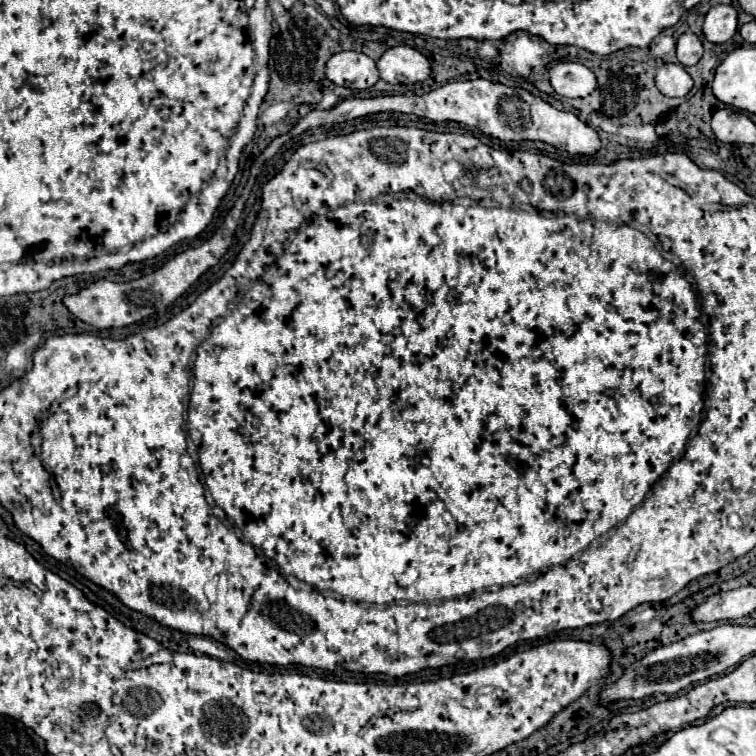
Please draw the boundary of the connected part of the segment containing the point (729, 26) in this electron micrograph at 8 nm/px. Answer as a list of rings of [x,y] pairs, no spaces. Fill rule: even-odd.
[[[714,5],[704,19],[704,37],[712,43],[726,43],[734,37],[738,27],[738,13],[732,5]]]

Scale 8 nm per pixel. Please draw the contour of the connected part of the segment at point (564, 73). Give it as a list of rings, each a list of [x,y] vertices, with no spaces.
[[[560,61],[550,67],[550,83],[562,97],[586,97],[596,89],[594,73],[582,63]]]

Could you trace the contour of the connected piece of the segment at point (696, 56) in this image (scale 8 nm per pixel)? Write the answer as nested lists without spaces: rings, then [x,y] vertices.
[[[684,33],[678,37],[678,47],[676,47],[676,53],[678,53],[678,61],[682,65],[696,65],[704,53],[702,49],[702,41],[694,35],[694,33]]]

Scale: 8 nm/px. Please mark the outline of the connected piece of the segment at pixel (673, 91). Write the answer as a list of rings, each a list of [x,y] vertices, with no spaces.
[[[666,63],[656,73],[656,87],[666,97],[686,97],[694,81],[678,63]]]

